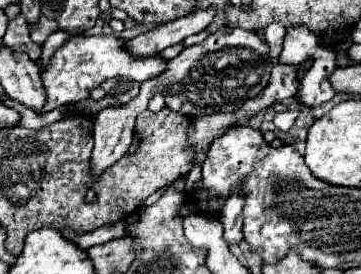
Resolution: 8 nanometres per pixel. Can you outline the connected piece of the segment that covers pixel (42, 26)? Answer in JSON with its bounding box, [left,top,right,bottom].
[30,16,58,44]

